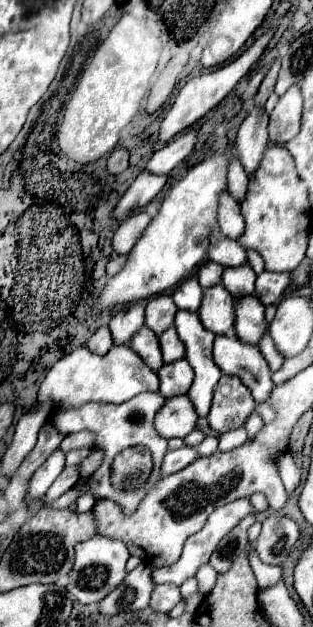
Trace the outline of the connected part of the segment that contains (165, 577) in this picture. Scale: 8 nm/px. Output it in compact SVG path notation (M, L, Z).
M237 499L237 501L233 501L233 503L227 503L227 505L223 505L223 507L217 507L217 509L209 515L205 527L187 539L185 549L183 549L183 555L181 555L181 559L179 559L173 567L161 567L161 569L153 569L153 571L151 571L153 583L173 583L173 585L179 587L179 585L183 585L189 577L195 577L195 573L199 571L199 567L205 565L205 563L209 563L209 557L213 555L217 543L219 543L243 517L247 517L247 515L251 515L251 513L255 513L255 509L253 509L253 505L249 503L249 499Z

